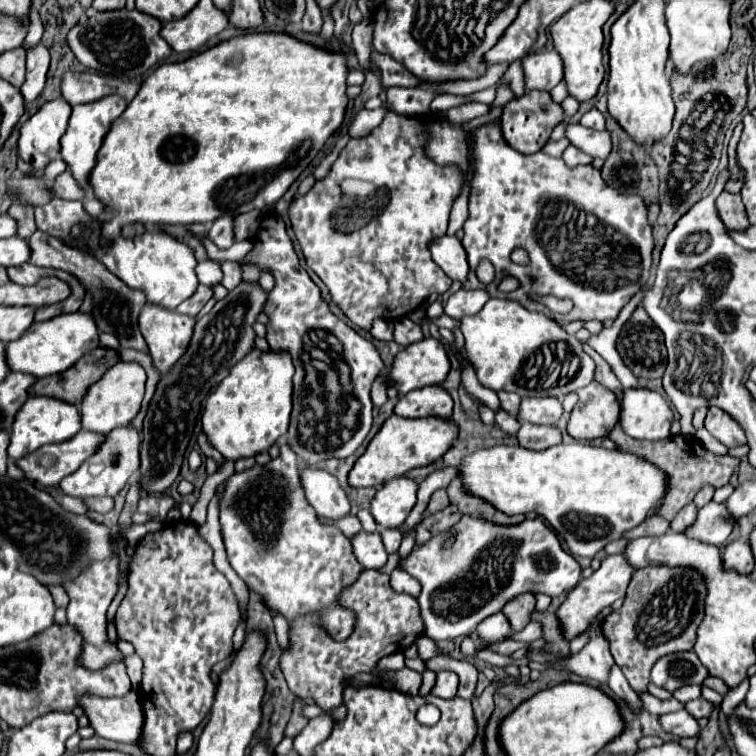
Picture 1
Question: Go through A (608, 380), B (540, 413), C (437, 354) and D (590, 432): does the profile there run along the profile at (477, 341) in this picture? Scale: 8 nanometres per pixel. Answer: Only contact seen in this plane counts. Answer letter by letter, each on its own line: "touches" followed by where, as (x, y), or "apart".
A: touches (591, 359)
B: touches (542, 396)
C: apart
D: touches (584, 387)

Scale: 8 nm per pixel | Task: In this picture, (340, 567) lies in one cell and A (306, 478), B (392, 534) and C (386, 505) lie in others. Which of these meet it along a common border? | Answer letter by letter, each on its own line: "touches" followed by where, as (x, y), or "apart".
A: touches (303, 490)
B: apart
C: apart

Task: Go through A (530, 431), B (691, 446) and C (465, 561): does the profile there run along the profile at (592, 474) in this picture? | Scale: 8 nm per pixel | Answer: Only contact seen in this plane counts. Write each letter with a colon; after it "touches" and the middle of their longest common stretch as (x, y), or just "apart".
A: touches (540, 449)
B: touches (653, 465)
C: touches (566, 549)

